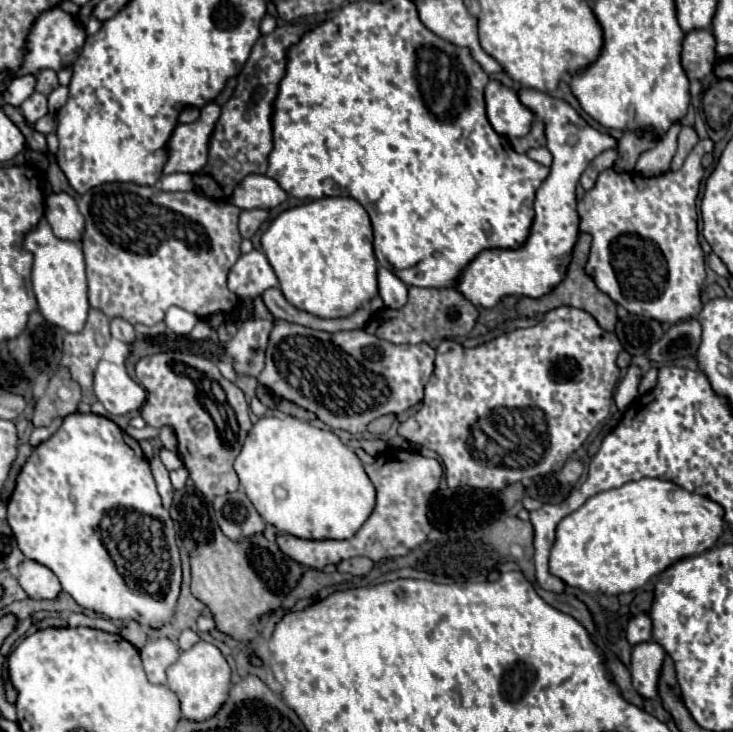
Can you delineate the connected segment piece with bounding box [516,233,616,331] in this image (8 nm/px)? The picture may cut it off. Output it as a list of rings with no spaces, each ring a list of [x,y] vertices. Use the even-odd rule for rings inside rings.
[[[580,233],[578,235],[578,241],[574,245],[574,251],[572,251],[572,261],[568,265],[568,271],[566,271],[566,277],[550,291],[546,293],[546,297],[542,299],[530,299],[530,297],[522,297],[516,305],[516,311],[518,315],[522,317],[538,317],[538,315],[544,315],[546,311],[554,309],[554,307],[560,307],[560,305],[572,305],[572,307],[578,307],[578,309],[584,309],[588,311],[600,325],[602,329],[606,331],[614,331],[614,325],[616,325],[616,303],[606,297],[606,293],[598,291],[598,287],[594,285],[594,281],[584,273],[584,265],[588,261],[588,251],[590,251],[590,235],[588,233]],[[532,307],[532,309],[528,309]]]

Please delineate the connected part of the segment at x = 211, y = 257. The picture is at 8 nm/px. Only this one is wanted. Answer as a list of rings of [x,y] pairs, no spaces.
[[[106,183],[84,193],[78,207],[86,219],[86,231],[80,243],[86,257],[88,301],[92,309],[102,311],[106,317],[118,315],[132,325],[156,325],[172,305],[198,317],[208,317],[220,311],[228,315],[240,303],[240,299],[226,287],[228,267],[240,257],[242,241],[238,233],[240,209],[236,205],[220,205],[194,191],[166,193],[150,185]]]

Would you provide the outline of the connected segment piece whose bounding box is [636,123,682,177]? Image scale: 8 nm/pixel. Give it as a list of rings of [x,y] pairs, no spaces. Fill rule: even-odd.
[[[672,123],[672,127],[666,131],[664,137],[660,137],[660,141],[648,149],[646,153],[640,155],[638,163],[636,163],[636,173],[644,175],[644,177],[654,177],[654,175],[662,175],[670,169],[670,161],[676,153],[676,137],[680,133],[682,125],[680,123]]]

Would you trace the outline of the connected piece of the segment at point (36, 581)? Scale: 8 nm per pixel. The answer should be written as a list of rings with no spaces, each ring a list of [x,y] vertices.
[[[26,559],[18,567],[18,583],[32,599],[54,599],[62,591],[58,577],[38,561]]]

